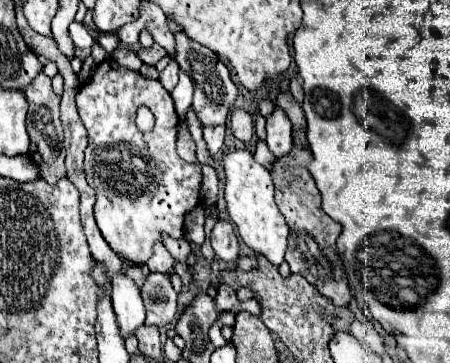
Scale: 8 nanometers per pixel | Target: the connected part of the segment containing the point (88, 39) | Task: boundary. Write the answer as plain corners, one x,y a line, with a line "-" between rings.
74,21
69,26
69,34
72,42
74,42
78,48
91,48
95,43
95,40
88,33
87,28
81,23

